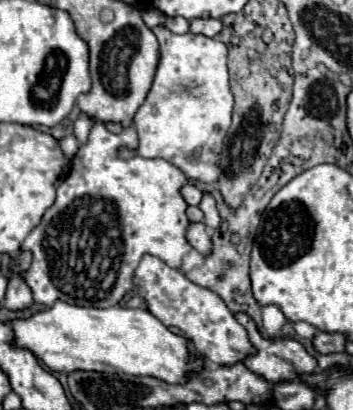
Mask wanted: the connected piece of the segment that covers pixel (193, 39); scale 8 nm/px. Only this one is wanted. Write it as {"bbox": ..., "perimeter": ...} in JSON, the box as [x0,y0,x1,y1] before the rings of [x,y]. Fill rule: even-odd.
{"bbox":[134,25,232,183],"perimeter":[[[164,25],[152,29],[160,43],[160,63],[146,101],[134,117],[140,137],[138,155],[166,159],[190,179],[214,183],[220,175],[222,141],[230,127],[232,93],[228,83],[228,47],[206,35],[172,33]]]}

